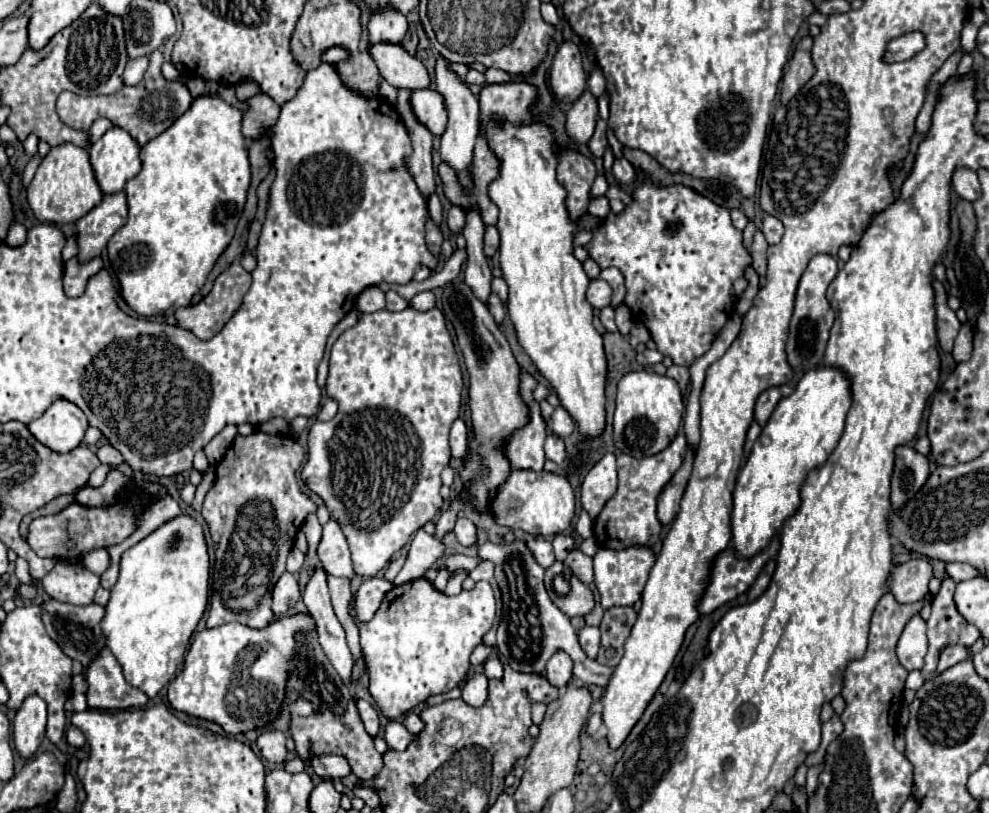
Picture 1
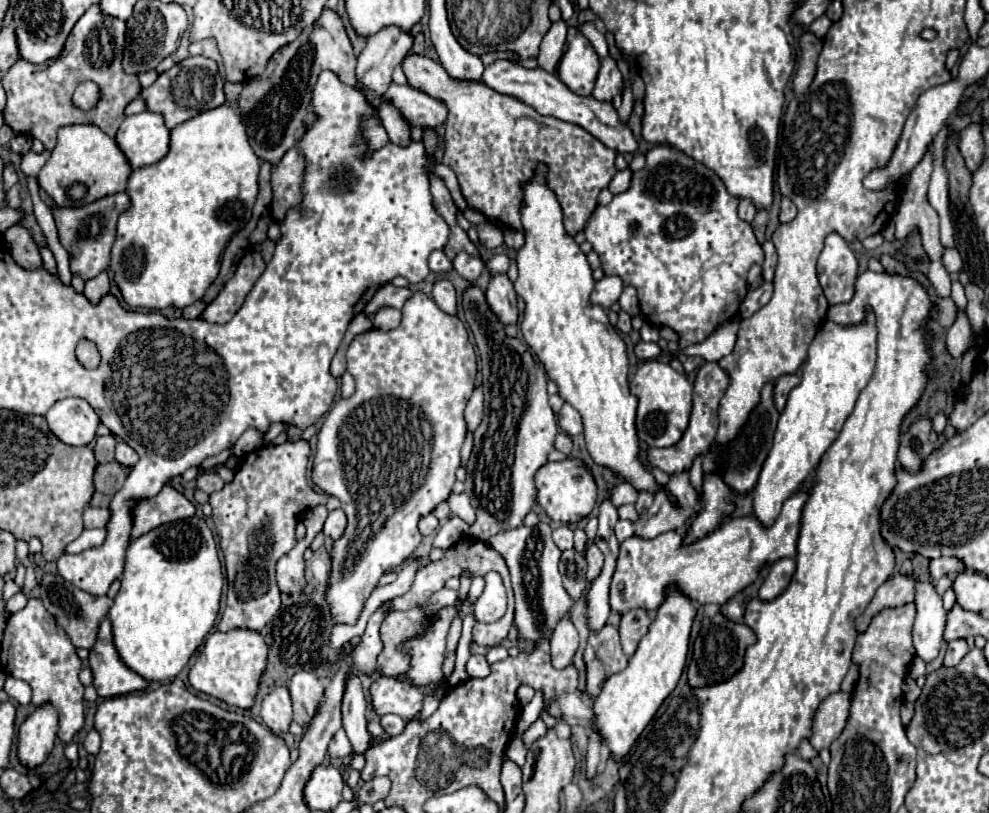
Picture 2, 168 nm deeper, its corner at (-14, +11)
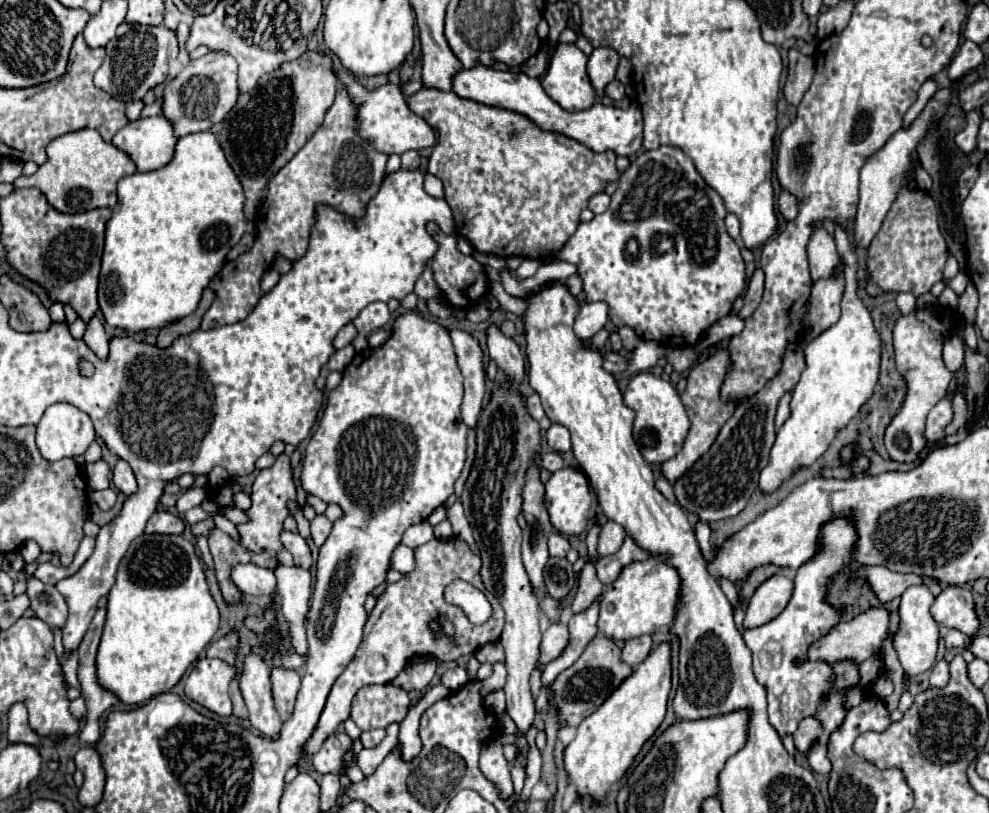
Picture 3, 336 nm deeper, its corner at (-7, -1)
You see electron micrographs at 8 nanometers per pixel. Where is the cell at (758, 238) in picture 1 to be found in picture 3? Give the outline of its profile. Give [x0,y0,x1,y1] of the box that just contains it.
[739,268,765,318]

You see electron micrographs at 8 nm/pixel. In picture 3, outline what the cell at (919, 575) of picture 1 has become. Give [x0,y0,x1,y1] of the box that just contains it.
[801,608,889,664]

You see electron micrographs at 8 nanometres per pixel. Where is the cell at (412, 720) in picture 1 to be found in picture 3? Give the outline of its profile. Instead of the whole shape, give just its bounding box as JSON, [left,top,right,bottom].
[351,684,409,730]

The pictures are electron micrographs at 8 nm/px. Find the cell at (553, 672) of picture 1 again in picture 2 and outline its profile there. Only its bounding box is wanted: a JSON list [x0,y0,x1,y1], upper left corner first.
[550,618,578,670]

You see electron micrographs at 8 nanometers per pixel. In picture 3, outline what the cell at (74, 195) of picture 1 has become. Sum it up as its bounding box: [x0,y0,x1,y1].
[13,128,135,214]

